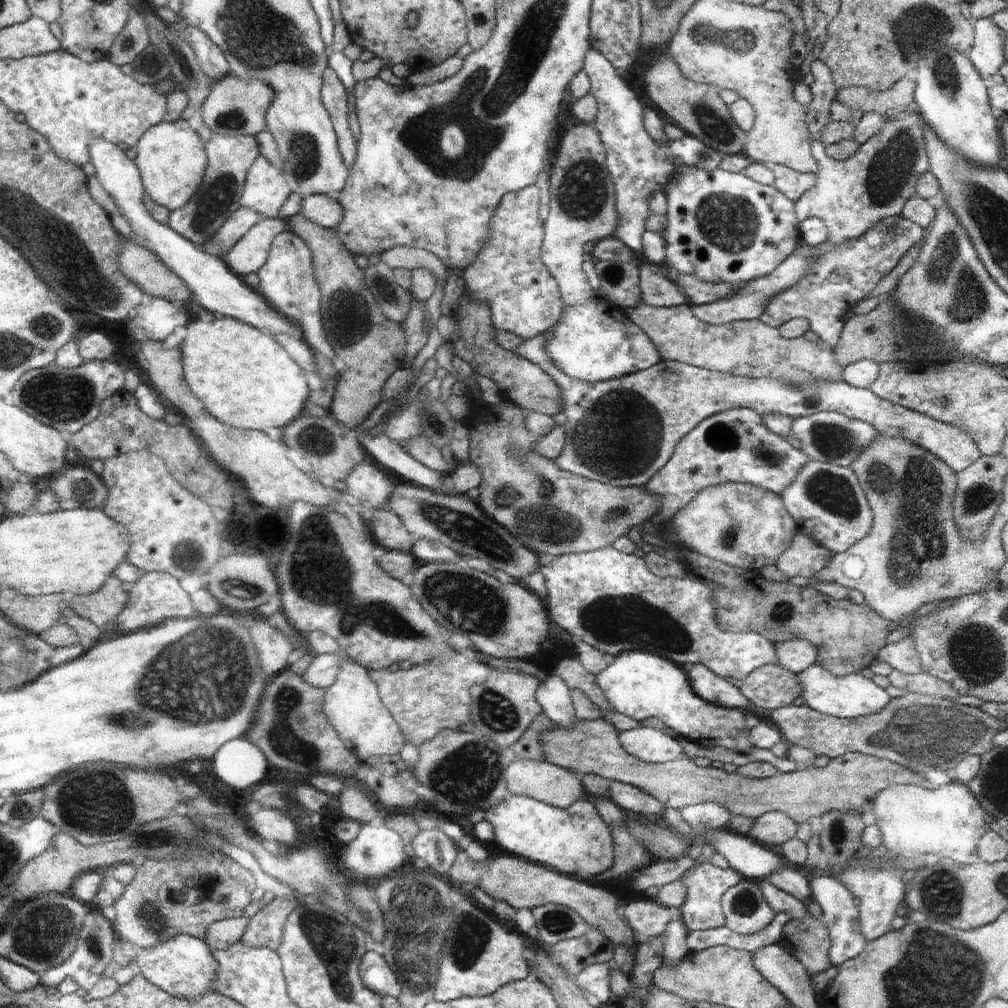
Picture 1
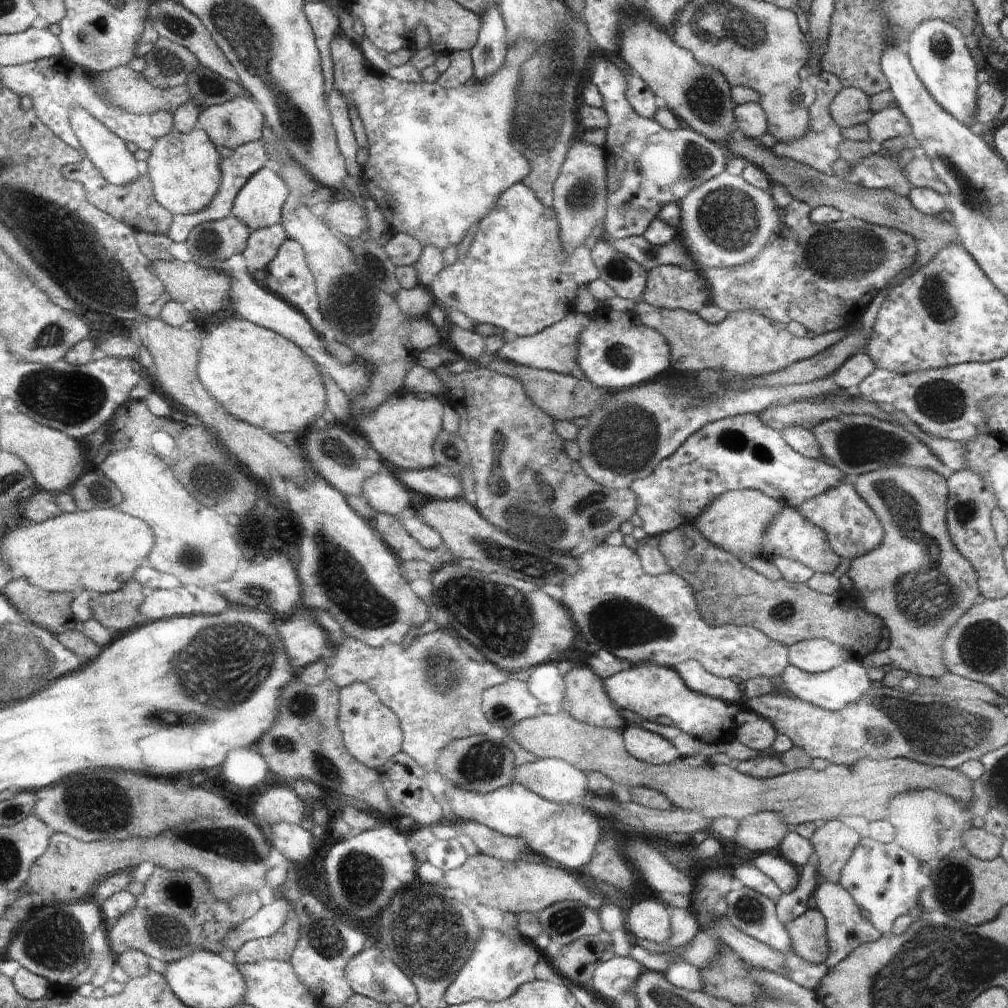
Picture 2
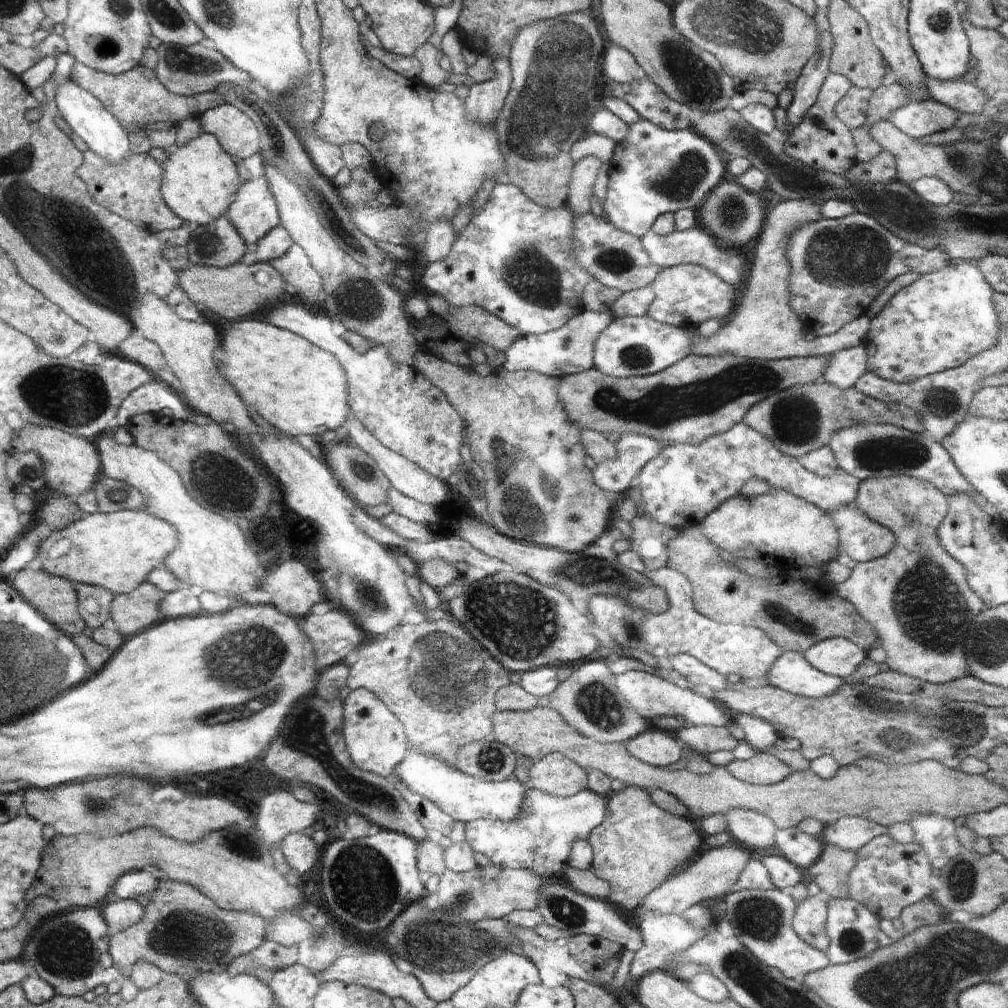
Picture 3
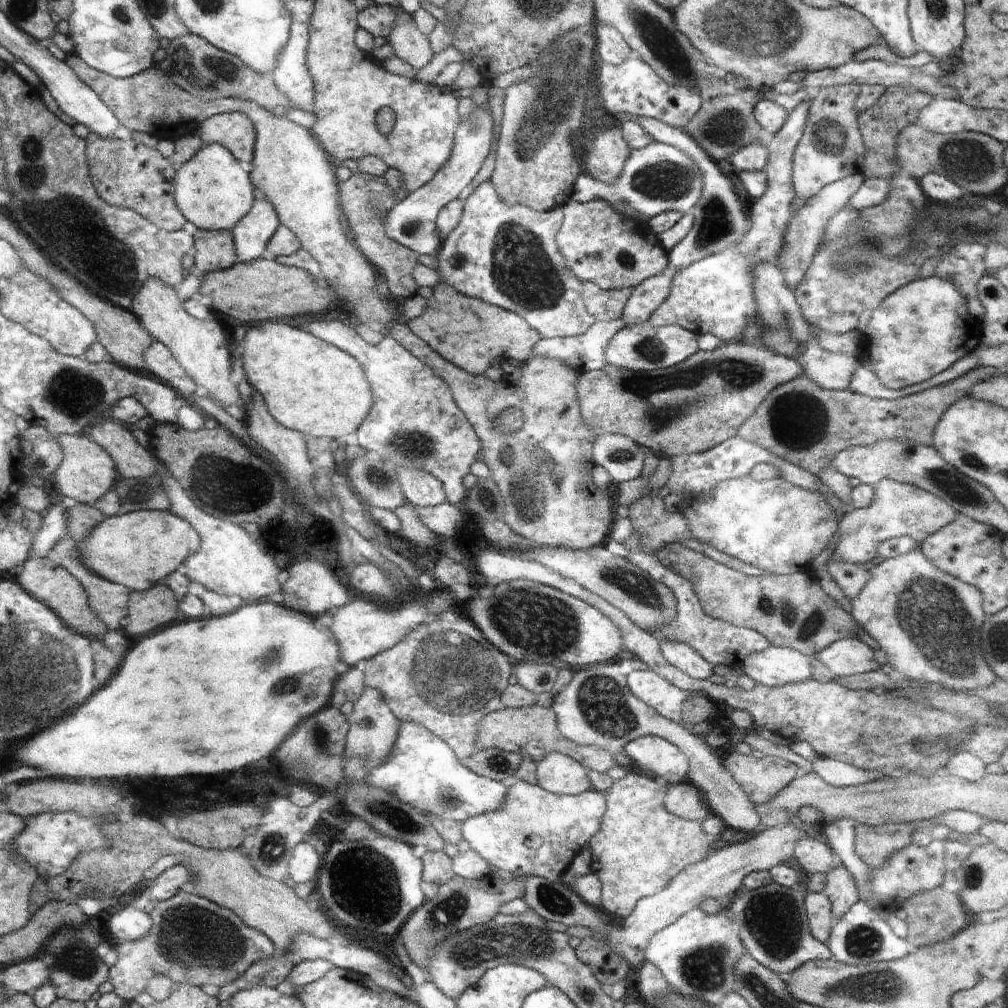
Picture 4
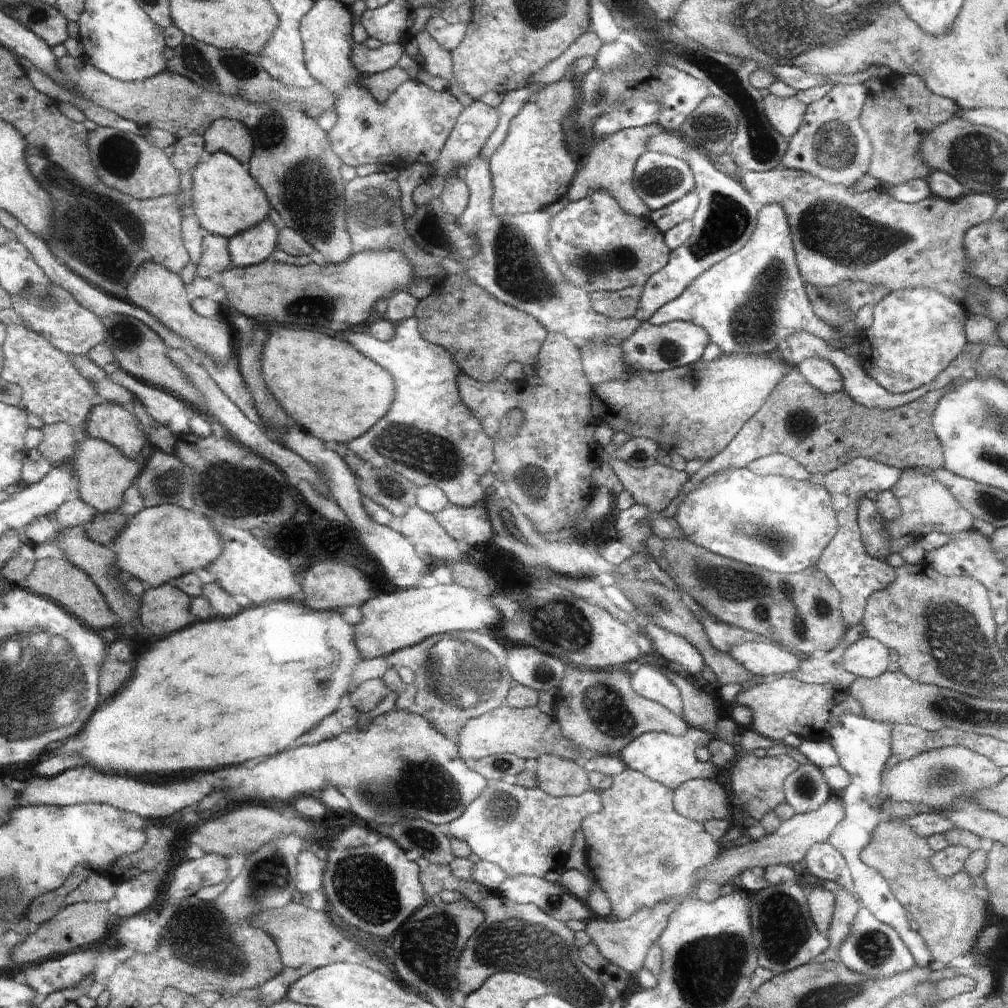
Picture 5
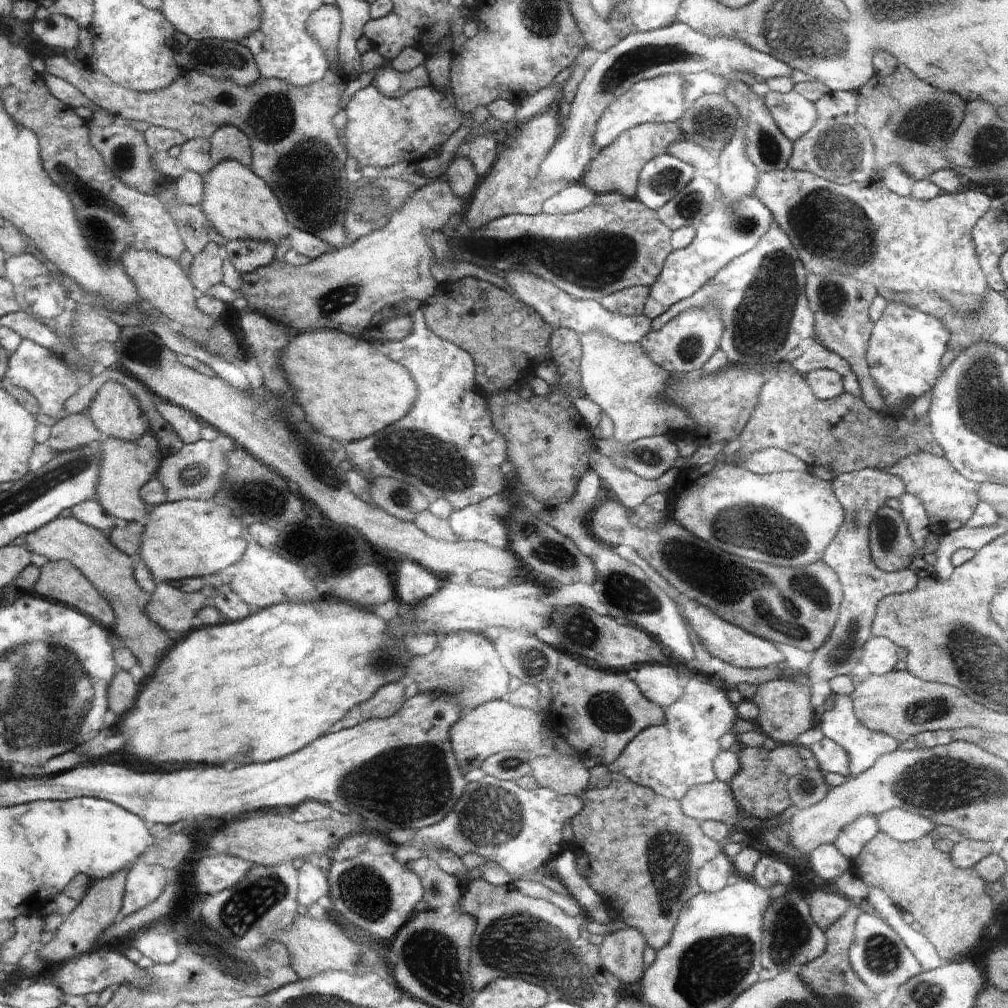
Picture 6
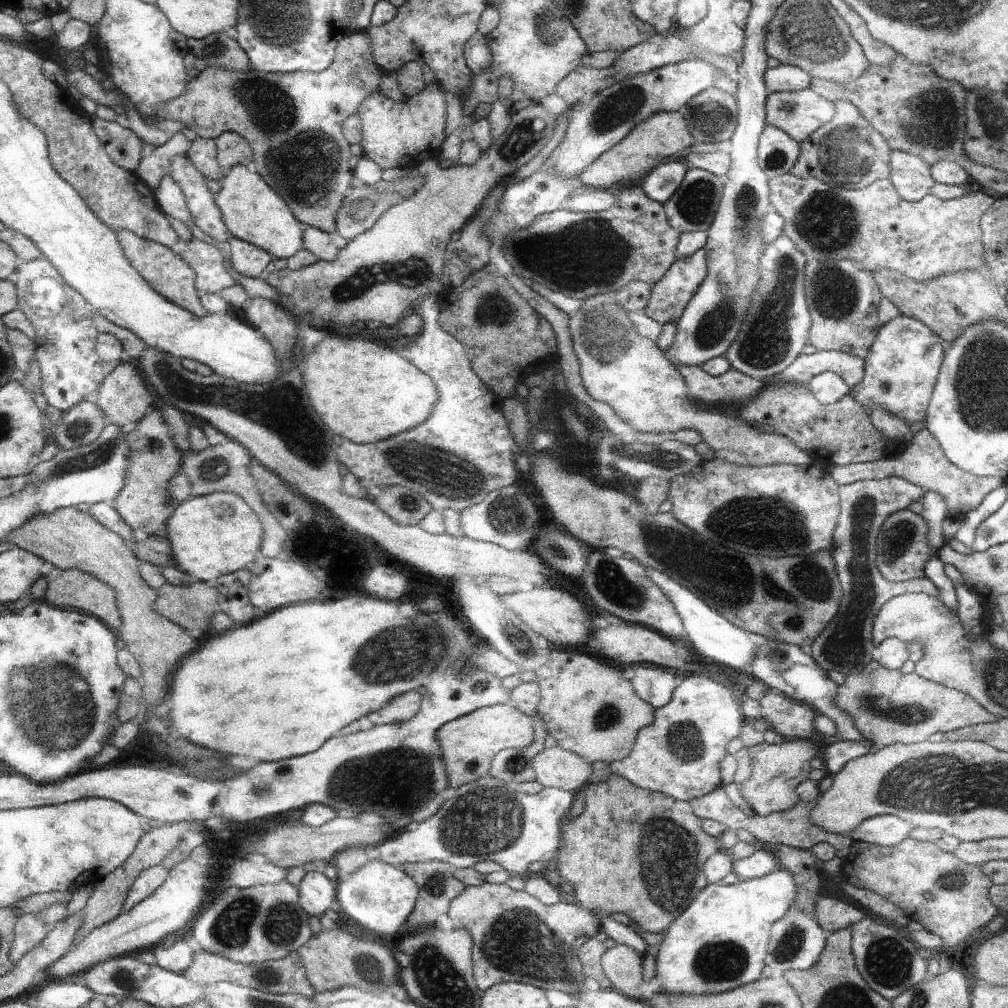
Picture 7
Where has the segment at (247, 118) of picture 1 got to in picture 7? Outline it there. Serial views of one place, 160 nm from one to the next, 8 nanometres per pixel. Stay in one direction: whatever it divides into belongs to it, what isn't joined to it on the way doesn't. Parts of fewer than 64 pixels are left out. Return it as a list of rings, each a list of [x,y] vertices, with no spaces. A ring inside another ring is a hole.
[[[224,130],[215,138],[217,146],[217,161],[225,171],[236,165],[249,166],[254,161],[254,150],[250,142],[239,133]]]

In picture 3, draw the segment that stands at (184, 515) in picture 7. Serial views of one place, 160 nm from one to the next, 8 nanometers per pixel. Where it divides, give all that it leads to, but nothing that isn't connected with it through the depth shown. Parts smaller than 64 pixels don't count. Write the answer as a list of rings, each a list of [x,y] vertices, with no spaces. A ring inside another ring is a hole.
[[[120,510],[112,514],[92,513],[88,520],[82,517],[80,520],[70,524],[70,528],[58,532],[51,532],[48,538],[43,540],[40,548],[42,554],[43,567],[52,576],[64,577],[69,581],[74,580],[74,585],[90,584],[90,586],[100,586],[106,590],[112,590],[116,594],[130,594],[150,570],[154,570],[158,564],[164,562],[164,558],[178,546],[176,530],[172,524],[158,520],[156,516],[150,516],[146,512],[130,512],[130,510]]]

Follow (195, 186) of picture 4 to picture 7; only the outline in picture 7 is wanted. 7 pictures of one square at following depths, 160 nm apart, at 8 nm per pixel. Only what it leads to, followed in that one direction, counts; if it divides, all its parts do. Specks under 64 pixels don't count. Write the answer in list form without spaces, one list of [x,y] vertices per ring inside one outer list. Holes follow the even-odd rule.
[[[236,165],[225,172],[220,193],[215,195],[215,200],[233,236],[264,249],[274,259],[289,259],[297,252],[306,250],[301,222],[292,212],[292,208],[288,207],[287,201],[263,177],[252,174],[244,165]]]

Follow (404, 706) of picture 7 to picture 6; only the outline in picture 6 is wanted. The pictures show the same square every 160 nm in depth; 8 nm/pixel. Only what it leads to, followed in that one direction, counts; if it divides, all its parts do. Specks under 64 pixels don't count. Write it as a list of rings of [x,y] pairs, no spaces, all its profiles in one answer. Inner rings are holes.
[[[398,681],[388,683],[372,695],[372,700],[360,705],[358,714],[362,714],[364,720],[388,718],[402,708],[405,703],[404,692],[406,692],[405,683]]]

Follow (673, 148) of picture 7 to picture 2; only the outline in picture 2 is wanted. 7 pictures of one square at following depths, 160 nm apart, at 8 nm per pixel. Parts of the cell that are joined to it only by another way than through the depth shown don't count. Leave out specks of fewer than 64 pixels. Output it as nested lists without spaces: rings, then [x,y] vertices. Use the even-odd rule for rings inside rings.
[[[579,137],[571,146],[561,166],[559,177],[553,184],[553,206],[561,228],[561,243],[565,253],[584,245],[594,226],[606,218],[606,152],[604,149],[585,145]]]

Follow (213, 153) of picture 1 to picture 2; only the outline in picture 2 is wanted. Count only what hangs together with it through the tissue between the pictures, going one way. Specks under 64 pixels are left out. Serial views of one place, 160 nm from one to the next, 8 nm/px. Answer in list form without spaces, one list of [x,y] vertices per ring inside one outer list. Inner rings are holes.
[[[260,140],[254,143],[243,144],[242,147],[236,147],[234,154],[230,160],[223,160],[224,166],[224,192],[220,192],[220,196],[216,196],[216,204],[212,204],[212,208],[205,208],[198,214],[192,214],[192,216],[184,216],[184,222],[182,220],[176,220],[172,226],[170,225],[170,232],[176,232],[176,242],[184,242],[187,240],[188,235],[199,226],[199,224],[205,222],[212,222],[215,220],[223,219],[225,216],[231,214],[231,208],[234,204],[235,198],[238,196],[240,190],[242,190],[247,180],[259,171],[262,167],[269,165],[266,148],[264,148],[263,141]]]

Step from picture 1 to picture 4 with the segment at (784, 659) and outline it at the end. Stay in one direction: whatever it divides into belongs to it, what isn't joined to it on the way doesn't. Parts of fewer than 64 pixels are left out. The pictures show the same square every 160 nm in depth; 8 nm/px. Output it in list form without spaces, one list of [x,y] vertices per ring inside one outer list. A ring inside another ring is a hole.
[[[859,638],[840,639],[832,643],[828,648],[816,654],[821,662],[835,674],[836,677],[849,677],[852,675],[866,674],[870,671],[880,669],[882,664],[875,659],[876,650],[872,649],[868,644]]]

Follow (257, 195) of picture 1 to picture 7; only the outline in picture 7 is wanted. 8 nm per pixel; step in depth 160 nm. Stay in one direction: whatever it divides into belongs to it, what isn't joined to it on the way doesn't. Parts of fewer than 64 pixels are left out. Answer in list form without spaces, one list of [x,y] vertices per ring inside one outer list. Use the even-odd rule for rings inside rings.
[[[233,236],[229,243],[231,264],[236,272],[244,277],[258,278],[266,270],[266,266],[274,261],[271,253],[266,254],[264,249],[258,248],[248,241]]]

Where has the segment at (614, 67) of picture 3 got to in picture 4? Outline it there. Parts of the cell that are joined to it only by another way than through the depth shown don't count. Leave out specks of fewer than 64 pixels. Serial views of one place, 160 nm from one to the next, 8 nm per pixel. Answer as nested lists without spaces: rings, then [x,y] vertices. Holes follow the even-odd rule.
[[[597,22],[595,27],[597,60],[619,65],[623,60],[626,60],[626,58],[633,54],[618,29],[600,22]]]

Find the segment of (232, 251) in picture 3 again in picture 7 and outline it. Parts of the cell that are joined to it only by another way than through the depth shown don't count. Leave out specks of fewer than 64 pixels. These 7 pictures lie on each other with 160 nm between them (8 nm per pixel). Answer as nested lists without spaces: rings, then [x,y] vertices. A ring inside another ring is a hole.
[[[193,238],[184,244],[181,250],[184,260],[197,272],[196,284],[200,292],[220,294],[226,287],[234,286],[234,278],[226,271],[222,253],[216,246]]]

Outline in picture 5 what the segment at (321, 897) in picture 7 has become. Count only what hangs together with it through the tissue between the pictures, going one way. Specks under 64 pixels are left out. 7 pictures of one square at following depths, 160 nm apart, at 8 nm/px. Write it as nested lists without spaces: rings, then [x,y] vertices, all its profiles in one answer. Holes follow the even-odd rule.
[[[310,851],[301,852],[294,862],[295,888],[302,895],[322,890],[324,864]]]

